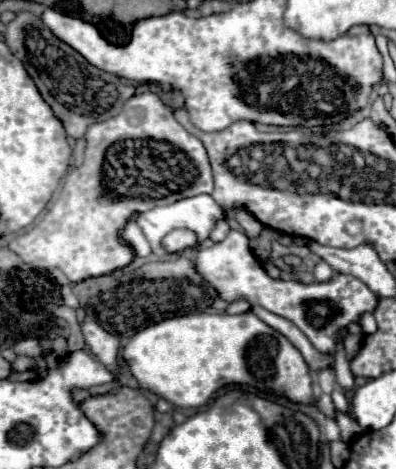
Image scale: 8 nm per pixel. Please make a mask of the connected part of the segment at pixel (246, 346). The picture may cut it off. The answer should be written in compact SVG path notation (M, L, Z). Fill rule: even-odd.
M251 311L243 315L227 315L227 313L189 313L181 317L163 319L155 325L149 325L135 333L129 343L121 349L121 357L125 359L129 373L137 379L141 389L147 389L175 407L201 407L205 405L211 395L223 387L225 383L243 383L257 387L261 391L283 393L295 403L311 403L313 389L311 389L311 373L307 363L301 361L301 353L275 329L265 325L257 319Z

